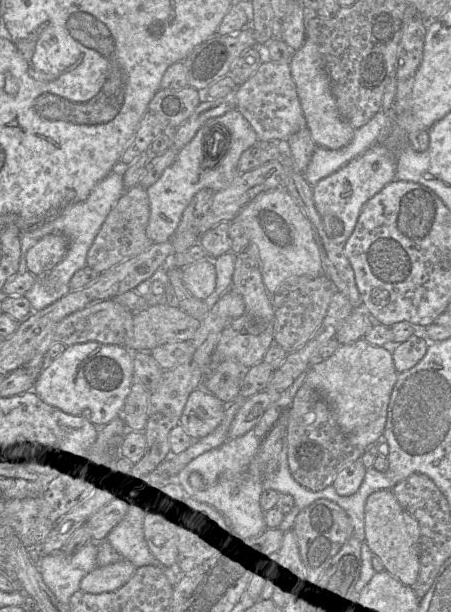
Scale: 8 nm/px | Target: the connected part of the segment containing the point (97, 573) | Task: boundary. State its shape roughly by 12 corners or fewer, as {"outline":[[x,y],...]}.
{"outline":[[124,558],[97,566],[79,588],[90,594],[125,585],[135,566]]}

